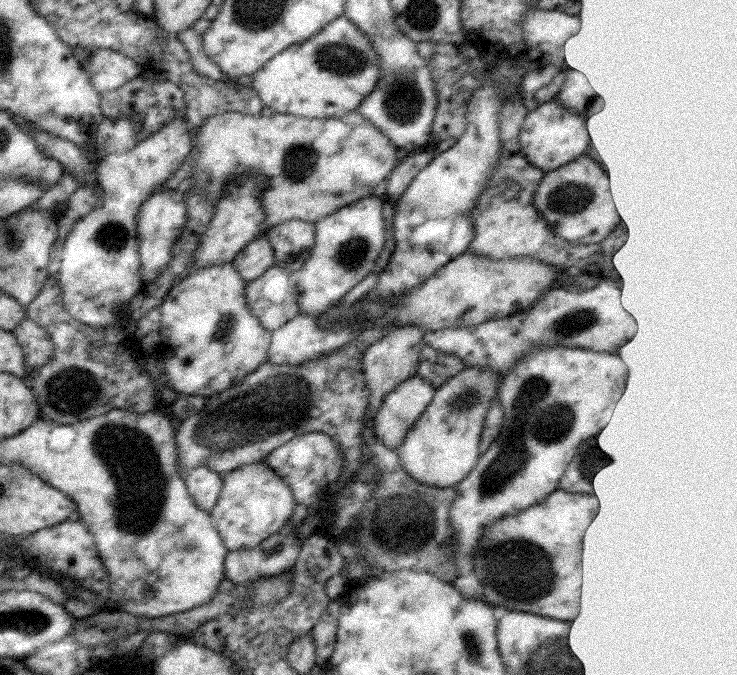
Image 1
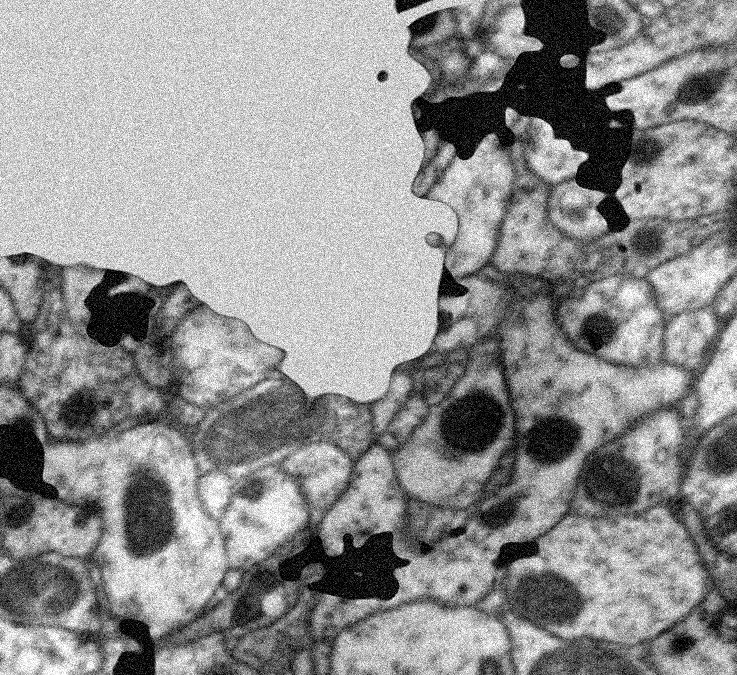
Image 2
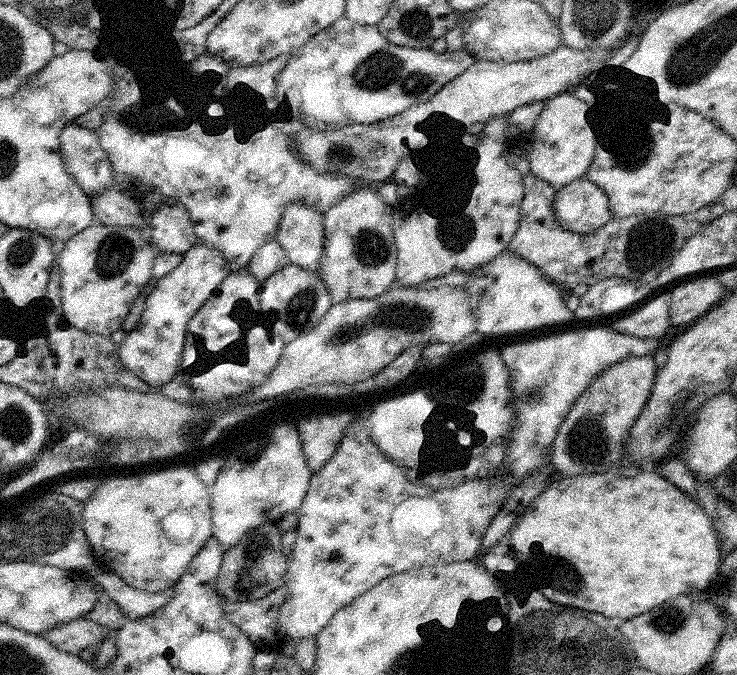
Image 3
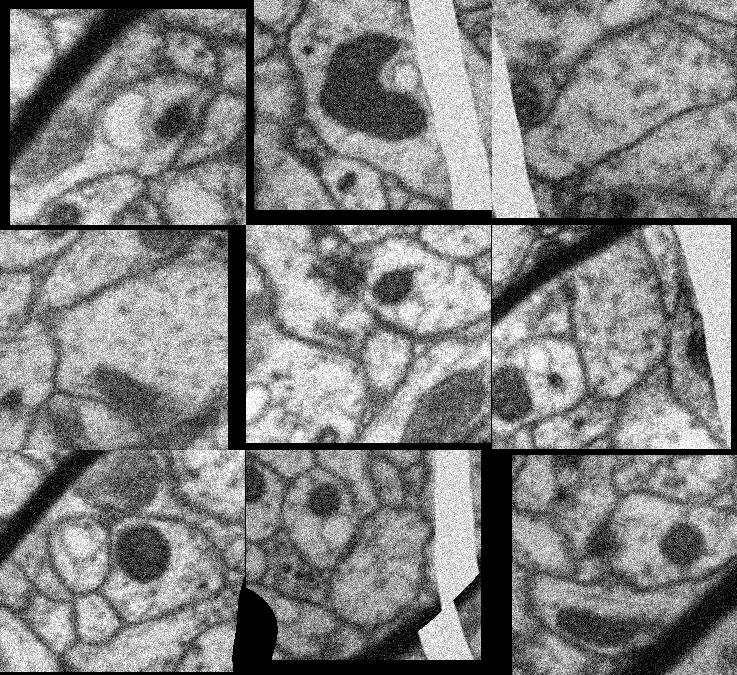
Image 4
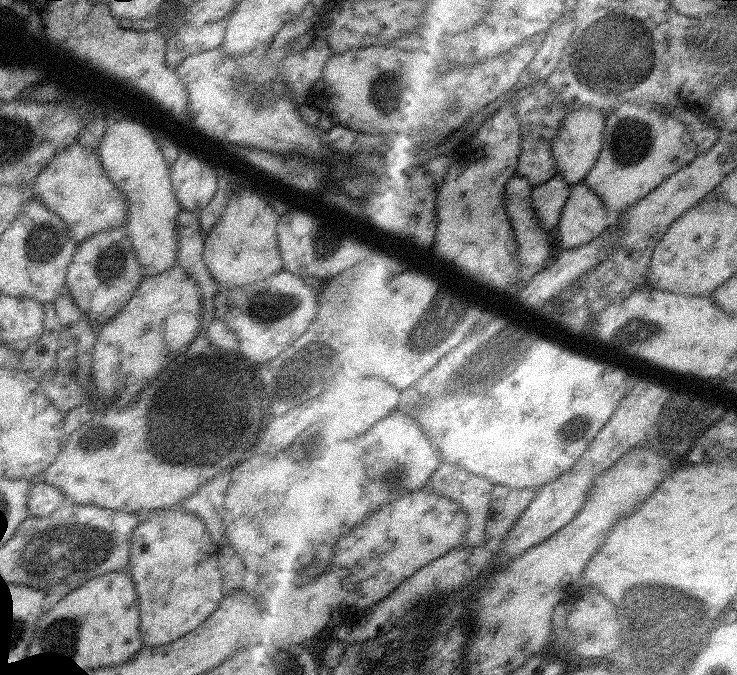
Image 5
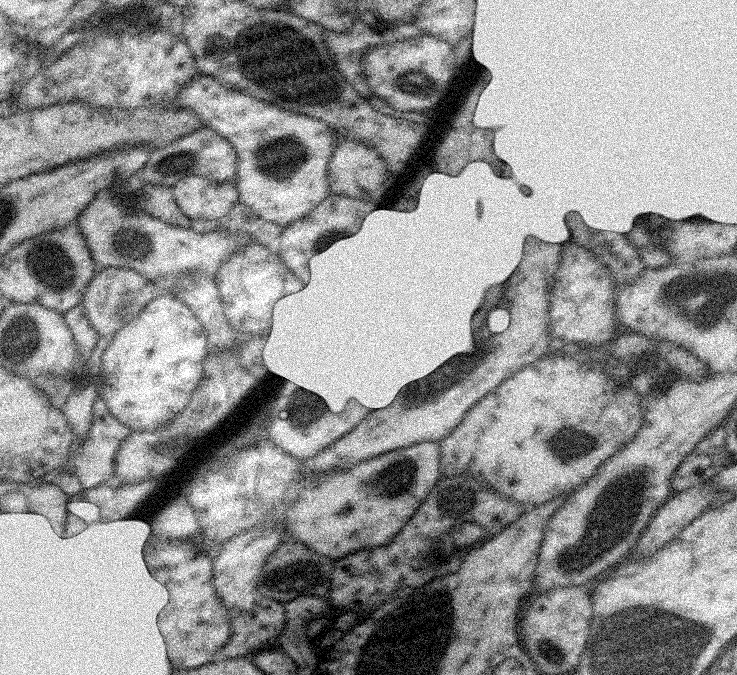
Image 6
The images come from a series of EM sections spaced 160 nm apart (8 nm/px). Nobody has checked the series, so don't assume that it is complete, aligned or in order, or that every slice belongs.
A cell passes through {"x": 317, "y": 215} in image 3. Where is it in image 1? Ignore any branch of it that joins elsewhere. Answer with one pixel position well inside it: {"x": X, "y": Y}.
{"x": 294, "y": 241}

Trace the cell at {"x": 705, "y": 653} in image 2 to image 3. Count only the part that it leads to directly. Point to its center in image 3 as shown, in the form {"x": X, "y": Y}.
{"x": 676, "y": 640}

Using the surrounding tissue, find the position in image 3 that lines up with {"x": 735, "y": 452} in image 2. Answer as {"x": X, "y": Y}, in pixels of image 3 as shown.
{"x": 721, "y": 413}

